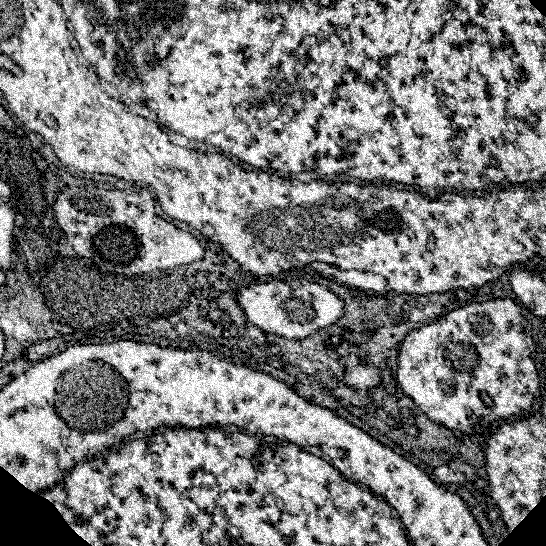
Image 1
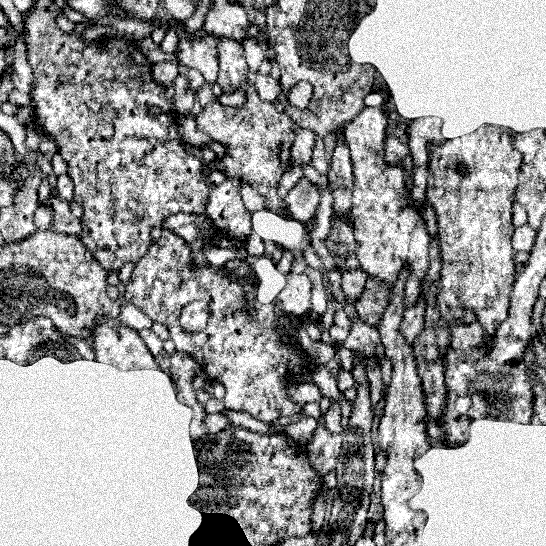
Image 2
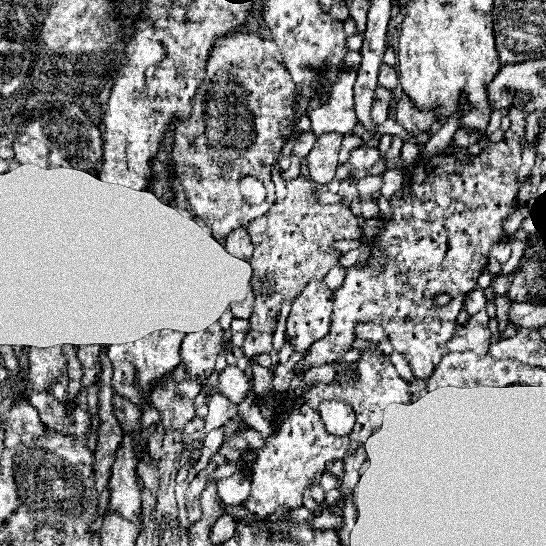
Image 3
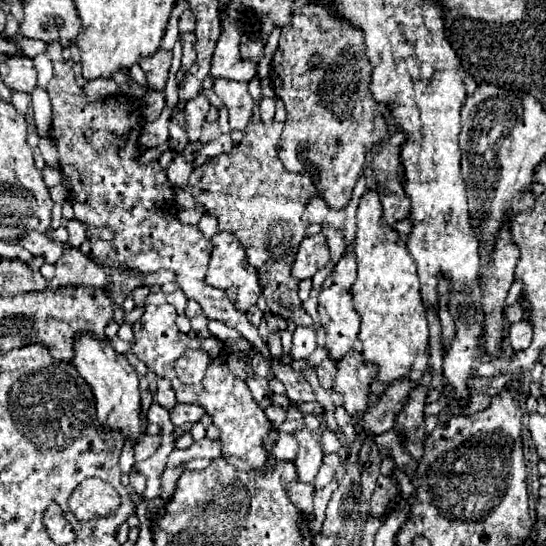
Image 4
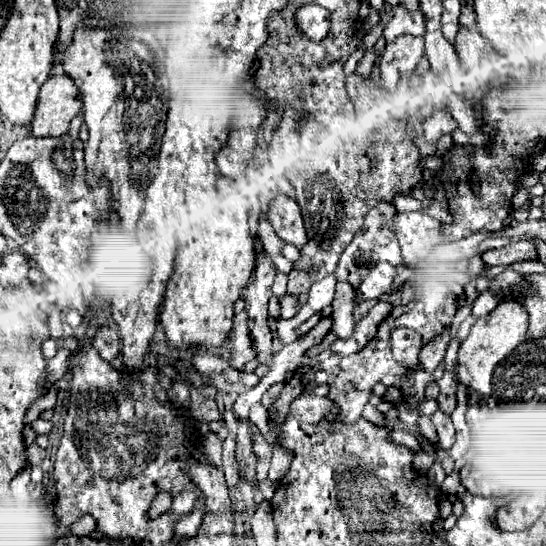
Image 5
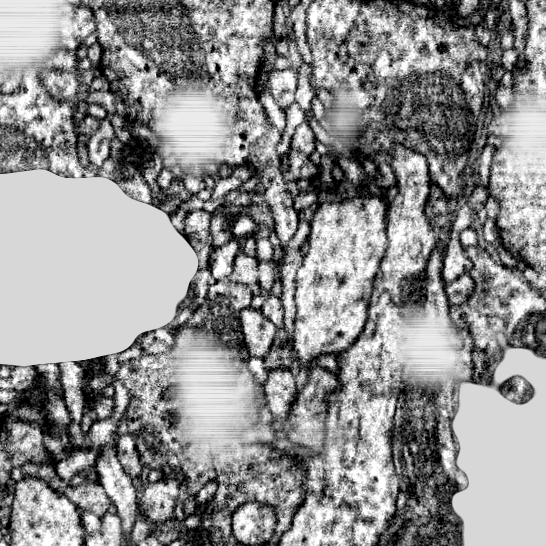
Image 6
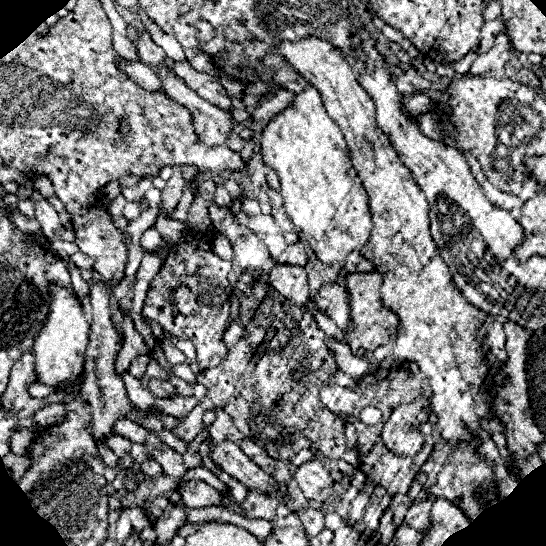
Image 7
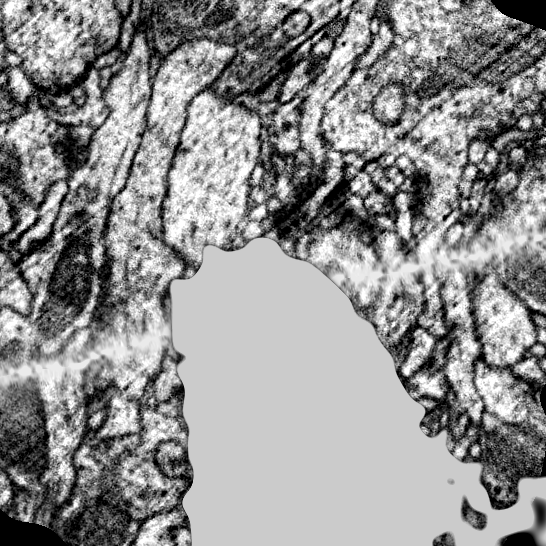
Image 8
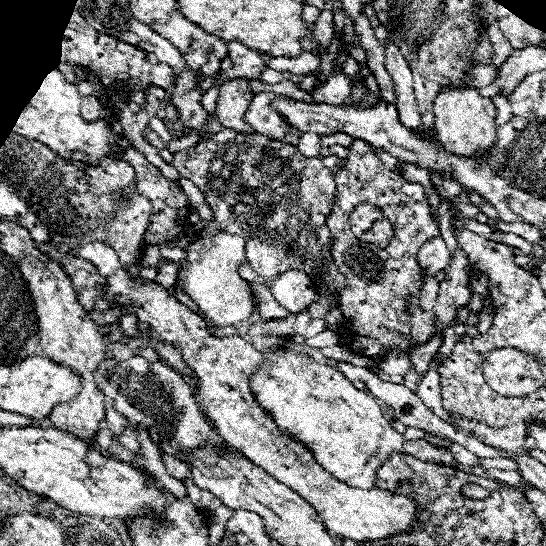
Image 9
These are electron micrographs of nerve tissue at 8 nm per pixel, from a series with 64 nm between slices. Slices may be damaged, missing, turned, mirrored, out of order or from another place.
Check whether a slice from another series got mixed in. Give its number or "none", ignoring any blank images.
1

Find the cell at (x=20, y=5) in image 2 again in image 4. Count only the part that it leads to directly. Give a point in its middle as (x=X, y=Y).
(x=44, y=64)

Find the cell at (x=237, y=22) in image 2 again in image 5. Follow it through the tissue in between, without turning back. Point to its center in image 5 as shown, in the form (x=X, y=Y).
(x=413, y=23)

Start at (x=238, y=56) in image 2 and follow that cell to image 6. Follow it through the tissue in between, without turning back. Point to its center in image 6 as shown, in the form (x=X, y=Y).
(x=158, y=499)

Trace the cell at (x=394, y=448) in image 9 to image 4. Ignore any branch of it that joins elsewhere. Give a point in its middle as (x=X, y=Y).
(x=393, y=326)

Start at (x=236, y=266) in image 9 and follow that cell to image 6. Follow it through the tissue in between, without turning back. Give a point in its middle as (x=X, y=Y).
(x=305, y=423)

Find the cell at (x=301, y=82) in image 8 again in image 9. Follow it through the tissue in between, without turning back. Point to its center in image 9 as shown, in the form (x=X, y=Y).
(x=463, y=456)

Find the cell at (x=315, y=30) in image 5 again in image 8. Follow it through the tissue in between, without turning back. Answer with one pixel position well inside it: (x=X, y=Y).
(x=118, y=485)

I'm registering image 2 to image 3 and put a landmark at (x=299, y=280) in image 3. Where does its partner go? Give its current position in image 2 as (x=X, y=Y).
(x=244, y=182)

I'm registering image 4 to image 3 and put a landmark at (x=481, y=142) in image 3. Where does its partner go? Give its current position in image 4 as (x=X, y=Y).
(x=86, y=73)

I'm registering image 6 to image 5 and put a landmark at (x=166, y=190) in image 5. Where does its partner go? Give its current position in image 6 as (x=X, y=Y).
(x=396, y=358)

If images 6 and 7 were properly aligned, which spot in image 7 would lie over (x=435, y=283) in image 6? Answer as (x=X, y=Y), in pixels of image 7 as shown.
(x=404, y=135)

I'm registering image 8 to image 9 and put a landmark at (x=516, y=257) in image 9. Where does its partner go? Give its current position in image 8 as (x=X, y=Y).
(x=460, y=198)

